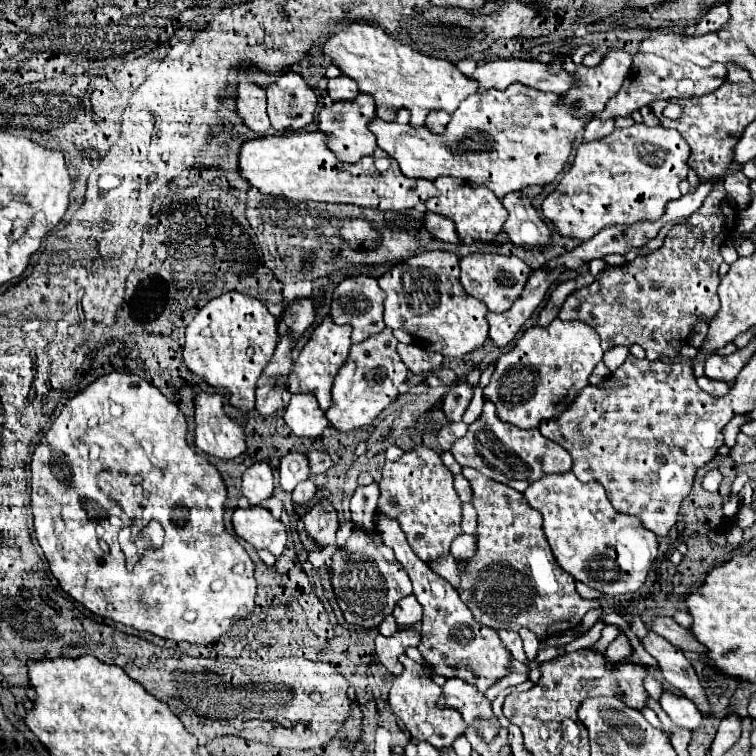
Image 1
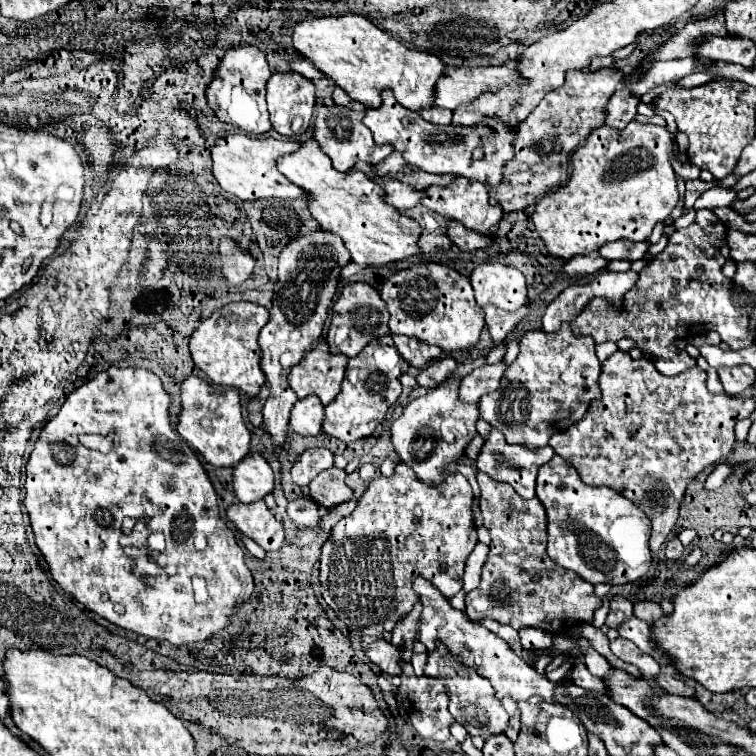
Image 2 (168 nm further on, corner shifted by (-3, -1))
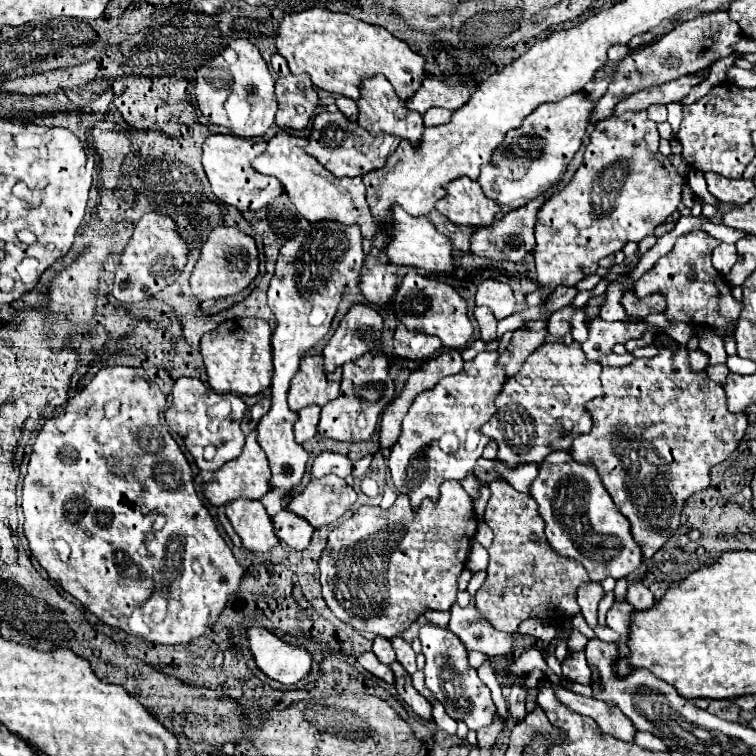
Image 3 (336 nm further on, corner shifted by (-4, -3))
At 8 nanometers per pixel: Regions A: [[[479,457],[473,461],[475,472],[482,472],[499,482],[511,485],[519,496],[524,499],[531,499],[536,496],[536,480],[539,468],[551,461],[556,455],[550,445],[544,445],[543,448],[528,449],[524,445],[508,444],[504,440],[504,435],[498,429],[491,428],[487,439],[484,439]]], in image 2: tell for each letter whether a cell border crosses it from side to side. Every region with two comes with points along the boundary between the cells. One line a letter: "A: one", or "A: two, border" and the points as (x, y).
A: one

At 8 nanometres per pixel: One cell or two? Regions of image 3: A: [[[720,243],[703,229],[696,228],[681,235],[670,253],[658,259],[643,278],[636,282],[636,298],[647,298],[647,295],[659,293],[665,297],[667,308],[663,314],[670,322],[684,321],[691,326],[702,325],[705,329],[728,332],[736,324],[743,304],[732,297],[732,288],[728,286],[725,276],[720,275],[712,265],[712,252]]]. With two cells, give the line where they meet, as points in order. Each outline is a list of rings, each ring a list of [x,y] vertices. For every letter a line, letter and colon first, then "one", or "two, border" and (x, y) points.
A: one

